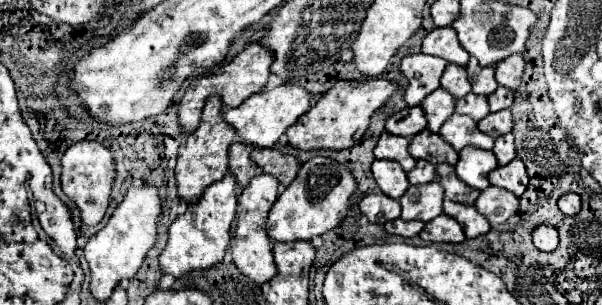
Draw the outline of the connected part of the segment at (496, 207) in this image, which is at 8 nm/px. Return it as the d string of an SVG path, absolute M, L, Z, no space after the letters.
M490 186L490 188L482 190L482 194L474 206L478 208L478 212L482 216L488 218L488 222L492 226L498 226L498 224L504 224L516 212L518 198L508 190Z

